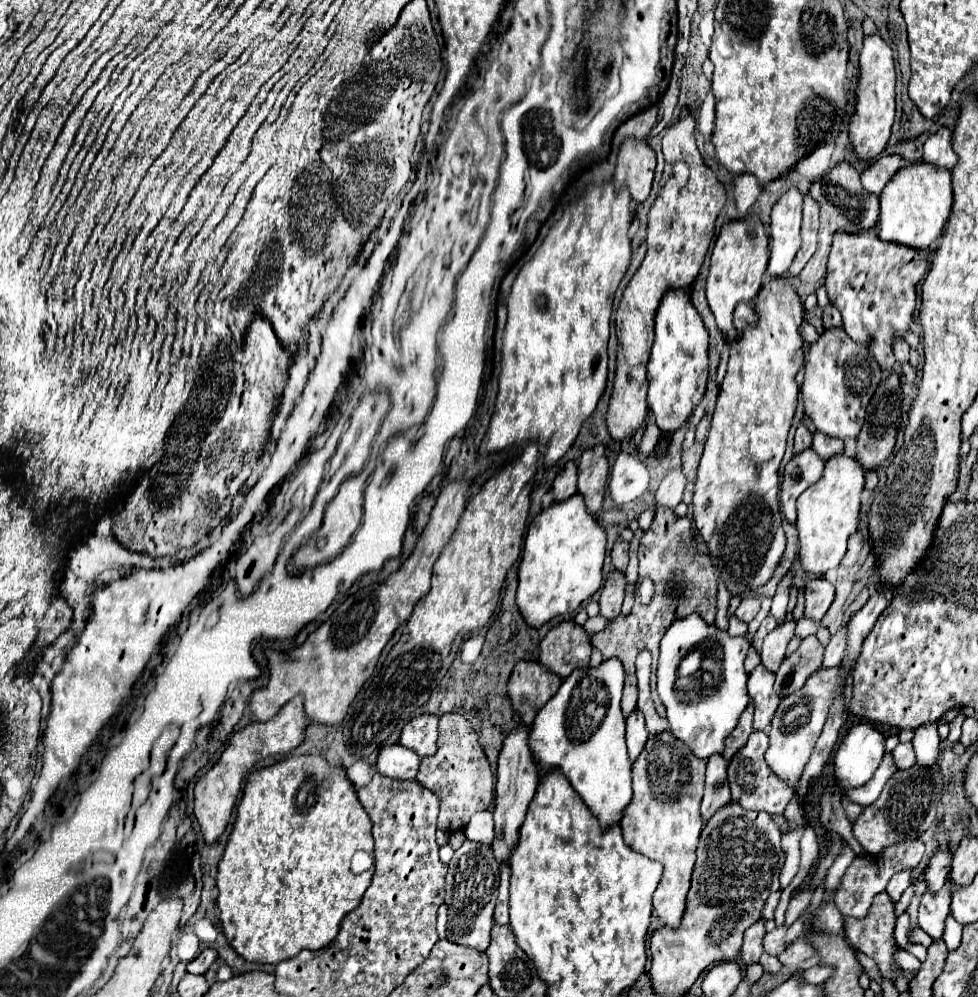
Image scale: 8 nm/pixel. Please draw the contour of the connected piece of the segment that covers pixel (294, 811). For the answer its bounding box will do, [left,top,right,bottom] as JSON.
[217,754,373,964]

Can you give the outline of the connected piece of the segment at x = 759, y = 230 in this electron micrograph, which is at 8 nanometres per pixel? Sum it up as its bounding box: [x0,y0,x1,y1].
[705,214,769,340]

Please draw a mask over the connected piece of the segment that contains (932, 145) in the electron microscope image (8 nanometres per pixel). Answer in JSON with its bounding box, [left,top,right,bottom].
[923,128,957,170]

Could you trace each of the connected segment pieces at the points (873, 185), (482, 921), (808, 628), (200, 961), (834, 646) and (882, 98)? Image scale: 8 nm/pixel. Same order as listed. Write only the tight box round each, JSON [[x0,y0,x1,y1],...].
[[861,156,901,194],[445,840,499,952],[795,618,819,640],[187,948,217,974],[821,628,847,668],[849,36,895,160]]

